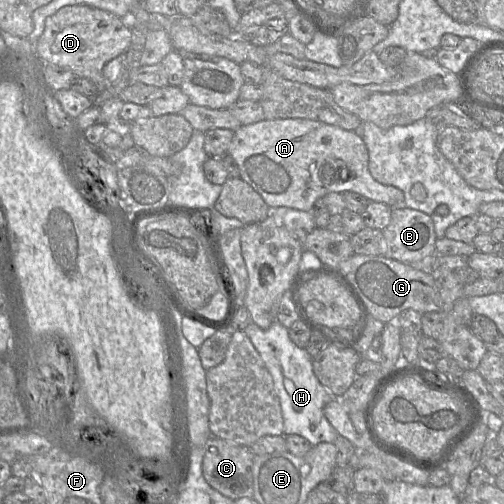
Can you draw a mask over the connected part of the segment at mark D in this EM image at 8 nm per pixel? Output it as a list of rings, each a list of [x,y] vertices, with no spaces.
[[[85,4],[66,5],[46,18],[42,35],[34,43],[34,53],[41,63],[71,70],[76,77],[92,80],[98,91],[106,85],[102,70],[119,55],[125,54],[132,42],[132,30],[122,18]]]

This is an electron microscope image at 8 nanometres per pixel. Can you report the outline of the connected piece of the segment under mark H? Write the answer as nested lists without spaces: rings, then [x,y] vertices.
[[[275,320],[267,329],[255,323],[243,330],[261,356],[272,376],[283,418],[283,436],[296,434],[305,438],[311,446],[322,442],[334,443],[337,432],[323,413],[324,406],[334,396],[321,384],[312,366],[312,357],[304,348],[296,346],[289,337],[288,328]]]

